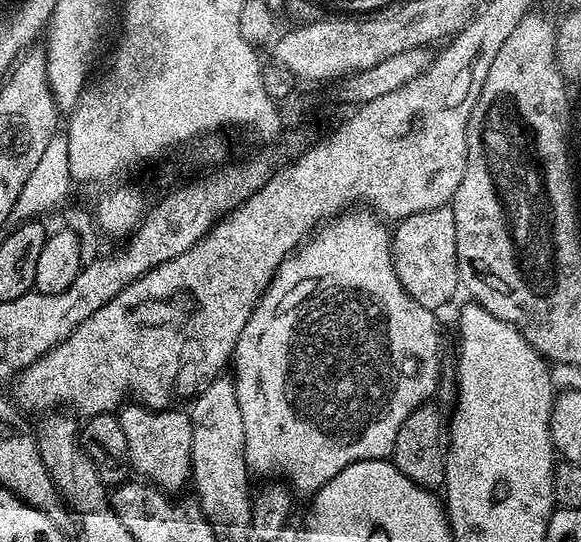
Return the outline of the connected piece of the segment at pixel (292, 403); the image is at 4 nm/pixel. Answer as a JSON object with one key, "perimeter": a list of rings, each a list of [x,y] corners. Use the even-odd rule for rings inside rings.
{"perimeter":[[[345,210],[339,216],[327,221],[323,226],[316,229],[314,235],[307,242],[300,245],[295,253],[285,260],[284,265],[276,272],[276,277],[273,278],[272,283],[264,291],[264,295],[260,297],[256,308],[250,314],[250,318],[246,322],[246,326],[242,330],[242,334],[236,343],[236,350],[234,353],[234,368],[236,364],[236,376],[234,375],[234,383],[236,385],[236,397],[238,404],[243,414],[244,422],[244,460],[248,463],[249,469],[253,473],[256,472],[285,472],[286,475],[292,479],[291,487],[297,493],[308,492],[307,494],[315,494],[322,485],[330,482],[330,478],[334,478],[342,470],[346,470],[346,466],[350,466],[359,460],[382,460],[391,453],[394,442],[398,438],[398,430],[402,426],[402,422],[406,422],[406,418],[410,418],[410,414],[418,405],[425,403],[429,399],[428,396],[436,388],[436,383],[440,380],[440,324],[436,321],[437,313],[433,309],[422,306],[418,302],[414,302],[414,298],[410,298],[410,294],[406,292],[402,286],[402,282],[398,278],[398,274],[392,265],[392,235],[389,225],[375,211],[372,210]]]}

